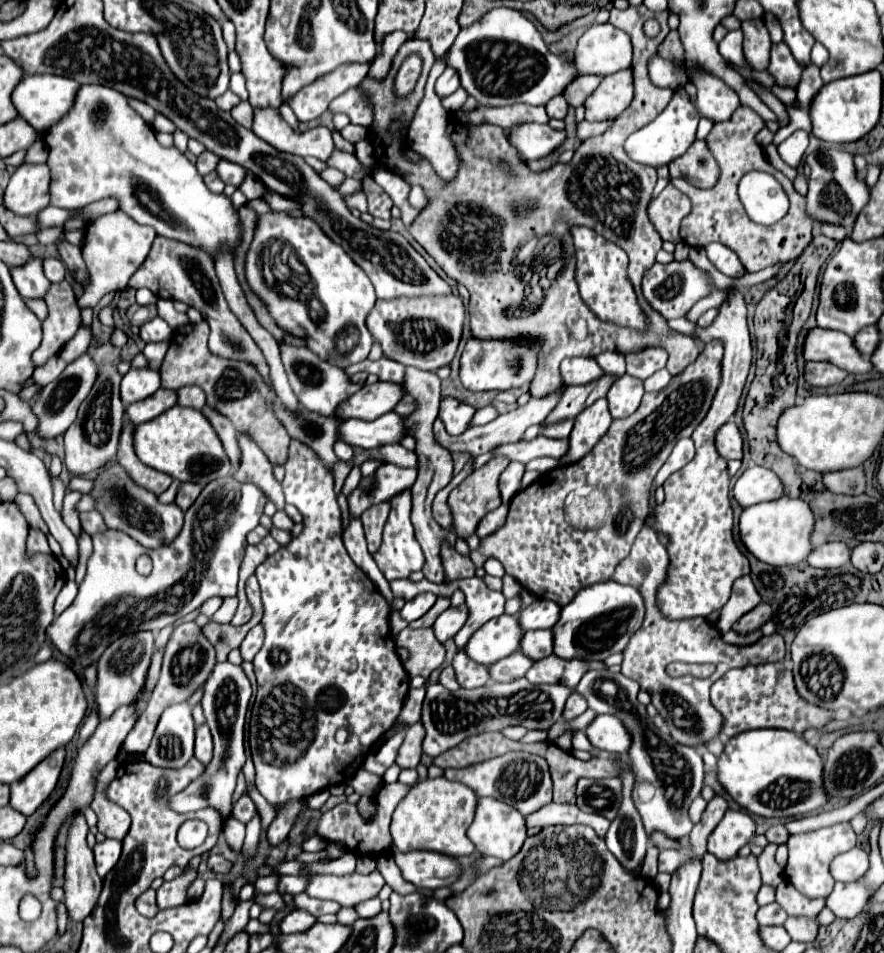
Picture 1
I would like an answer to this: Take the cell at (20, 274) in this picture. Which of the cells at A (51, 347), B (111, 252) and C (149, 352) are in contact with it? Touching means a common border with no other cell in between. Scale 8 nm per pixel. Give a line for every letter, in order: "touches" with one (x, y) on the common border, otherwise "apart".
A: touches (47, 290)
B: apart
C: apart

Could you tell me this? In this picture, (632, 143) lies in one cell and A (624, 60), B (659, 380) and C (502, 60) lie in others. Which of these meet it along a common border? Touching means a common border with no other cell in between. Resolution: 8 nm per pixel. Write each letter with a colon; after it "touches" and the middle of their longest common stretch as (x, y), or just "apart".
A: apart
B: apart
C: apart

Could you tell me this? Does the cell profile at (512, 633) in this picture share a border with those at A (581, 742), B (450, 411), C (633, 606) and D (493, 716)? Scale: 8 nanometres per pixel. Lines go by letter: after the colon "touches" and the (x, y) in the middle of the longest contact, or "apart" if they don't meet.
A: apart
B: apart
C: apart
D: apart

